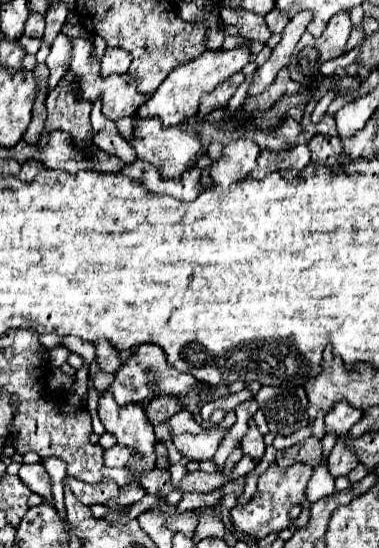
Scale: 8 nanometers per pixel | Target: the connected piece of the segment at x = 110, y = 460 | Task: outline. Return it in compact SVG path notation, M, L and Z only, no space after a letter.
M114 445L110 449L104 451L104 465L106 467L124 467L126 461L132 457L134 453L126 447L120 447L120 445Z

